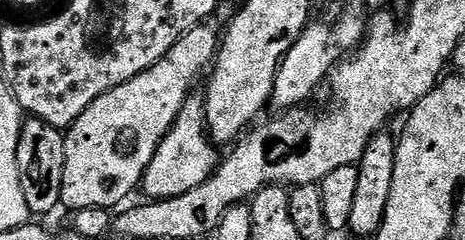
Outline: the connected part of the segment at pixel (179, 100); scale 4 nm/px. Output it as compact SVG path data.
M204 23L188 29L186 35L177 39L173 47L153 67L141 71L133 79L121 83L121 87L113 87L105 95L101 95L89 108L74 121L66 130L65 140L65 175L61 183L62 204L68 205L71 211L85 207L101 207L114 210L115 205L122 206L127 196L134 189L140 188L145 171L165 135L170 131L181 107L187 102L192 92L191 84L204 73L217 56L219 42L218 32L210 29L210 24Z

